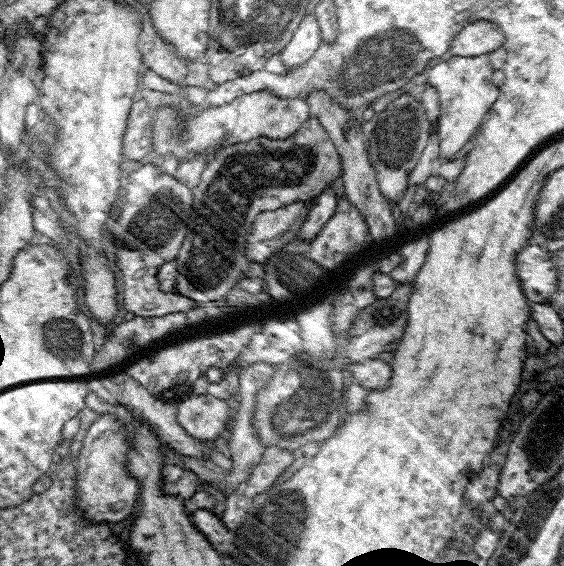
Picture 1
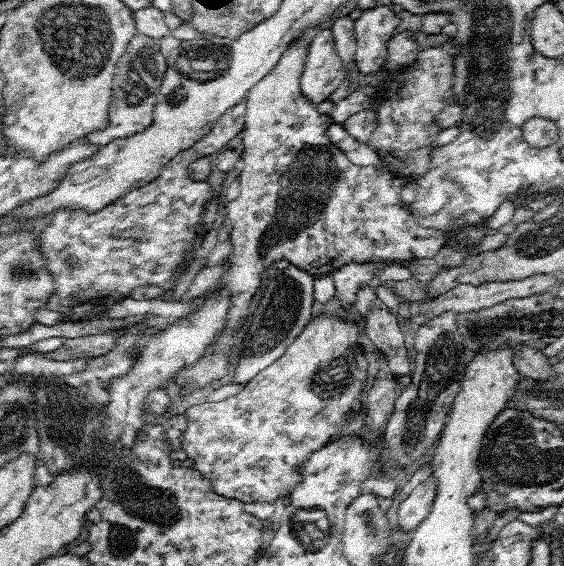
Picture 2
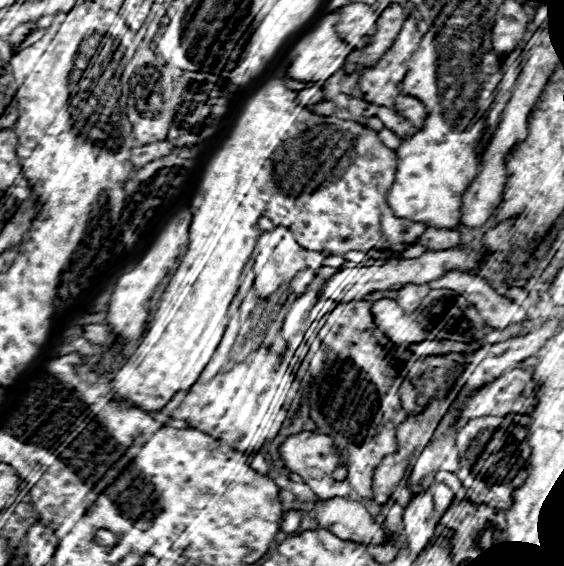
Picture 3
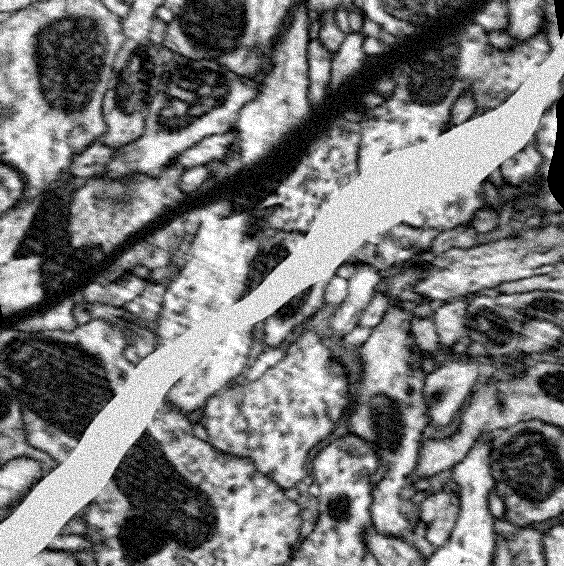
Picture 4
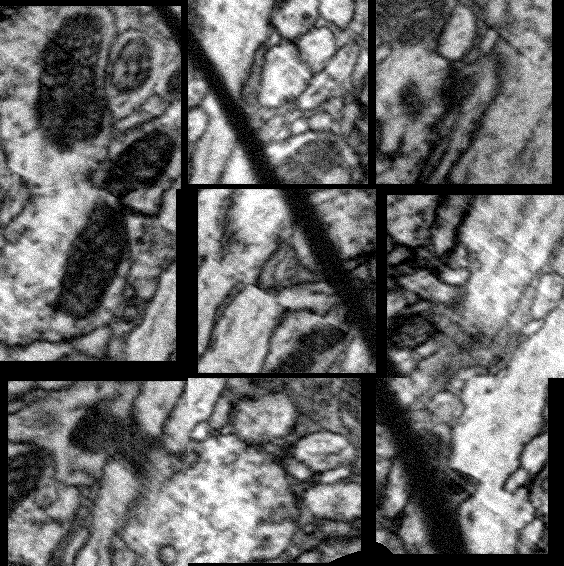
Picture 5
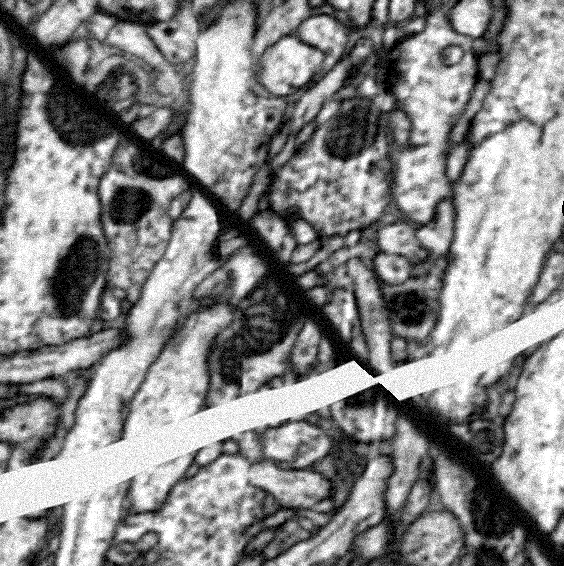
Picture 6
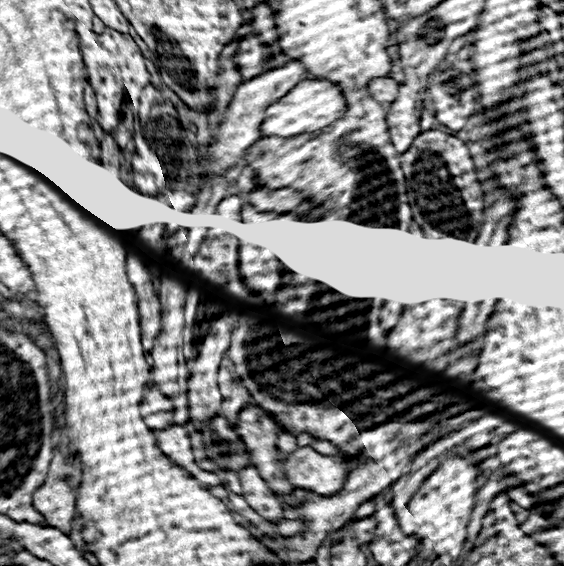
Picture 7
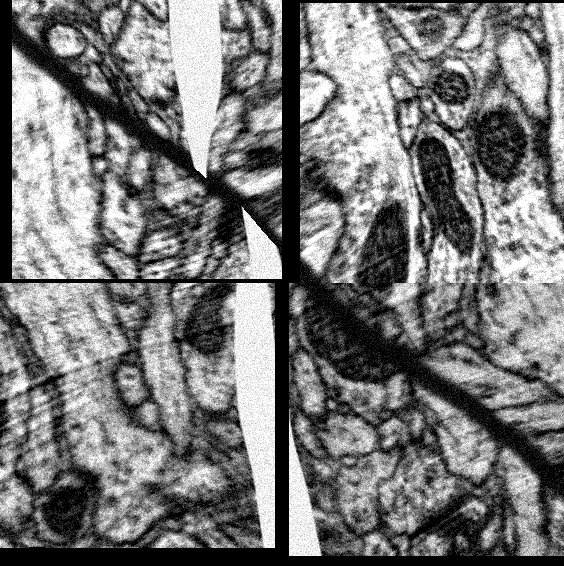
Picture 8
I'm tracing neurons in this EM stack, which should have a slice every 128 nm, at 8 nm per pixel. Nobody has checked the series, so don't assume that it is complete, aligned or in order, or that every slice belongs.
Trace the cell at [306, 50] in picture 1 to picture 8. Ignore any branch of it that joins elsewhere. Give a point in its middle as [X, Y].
[250, 73]

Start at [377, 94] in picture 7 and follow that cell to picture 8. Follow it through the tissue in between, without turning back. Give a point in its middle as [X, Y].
[401, 89]

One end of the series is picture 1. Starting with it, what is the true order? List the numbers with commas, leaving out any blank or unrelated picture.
1, 7, 8, 6, 5, 3, 4, 2

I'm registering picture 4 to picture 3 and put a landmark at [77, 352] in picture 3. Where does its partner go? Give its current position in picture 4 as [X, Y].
[96, 329]

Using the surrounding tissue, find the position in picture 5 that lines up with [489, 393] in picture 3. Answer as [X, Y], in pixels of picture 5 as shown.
[433, 387]

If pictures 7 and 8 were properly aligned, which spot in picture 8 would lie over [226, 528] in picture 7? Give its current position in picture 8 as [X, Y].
[237, 478]

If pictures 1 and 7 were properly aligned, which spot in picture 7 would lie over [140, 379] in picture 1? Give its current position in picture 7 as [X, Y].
[419, 445]

